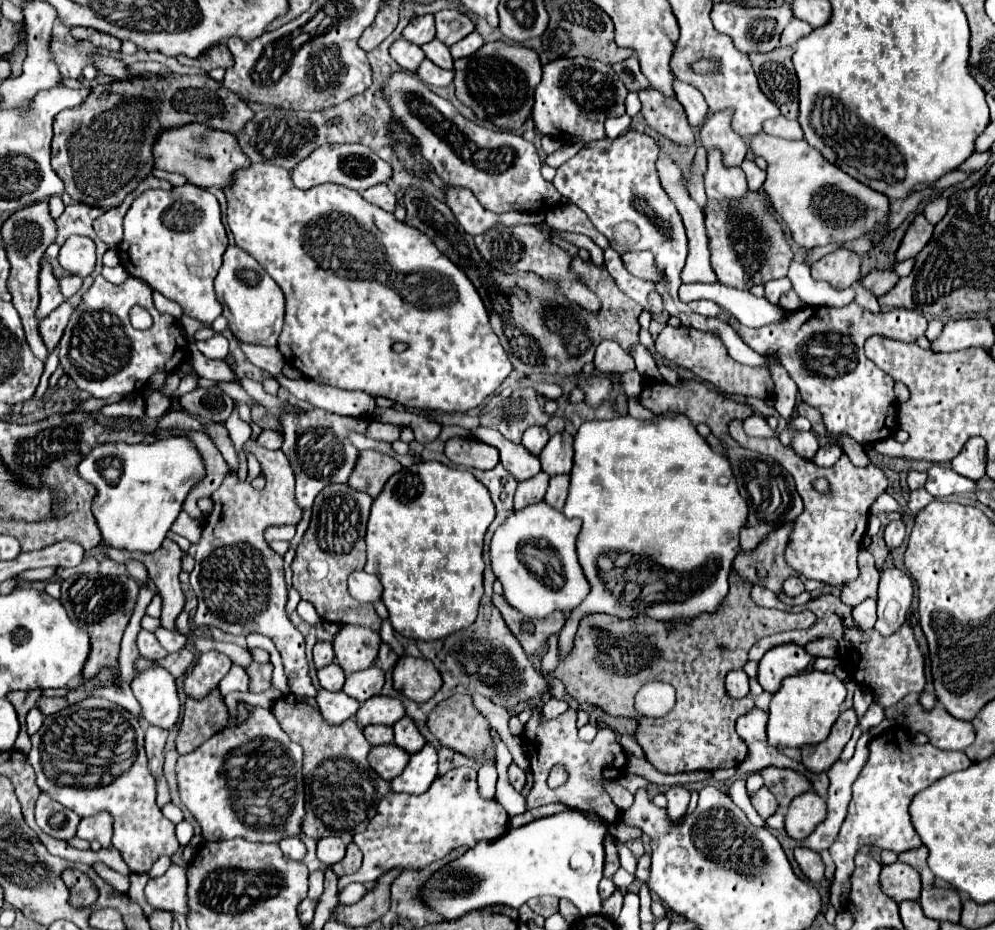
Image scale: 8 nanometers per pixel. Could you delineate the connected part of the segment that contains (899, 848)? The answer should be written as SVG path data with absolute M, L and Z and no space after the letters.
M893 727L869 743L869 759L861 769L859 779L853 785L853 799L849 805L849 813L841 825L841 831L831 845L831 857L837 865L835 879L831 883L831 905L841 913L847 905L849 893L849 873L853 871L853 859L863 845L875 845L881 849L889 849L895 853L903 853L909 849L917 849L921 845L921 837L911 825L909 819L909 803L911 799L939 781L941 777L967 769L971 765L969 757L961 751L941 751L931 743L915 745L909 739L909 733L903 727Z

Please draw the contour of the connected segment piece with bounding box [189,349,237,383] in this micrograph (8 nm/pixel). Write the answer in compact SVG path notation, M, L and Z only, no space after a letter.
M191 349L189 363L193 365L193 369L197 371L199 377L213 379L213 381L235 381L237 383L237 377L235 377L235 373L233 373L233 369L229 367L227 361L209 359L203 353L199 353L197 349Z

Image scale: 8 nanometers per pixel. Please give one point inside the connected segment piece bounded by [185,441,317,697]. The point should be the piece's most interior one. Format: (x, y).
(231, 546)

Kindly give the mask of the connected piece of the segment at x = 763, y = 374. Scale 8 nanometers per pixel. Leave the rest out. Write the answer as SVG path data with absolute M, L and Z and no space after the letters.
M667 325L655 339L655 347L661 357L665 357L667 361L673 361L677 365L683 365L685 369L693 371L701 381L709 383L711 387L715 387L723 393L759 397L759 399L767 399L773 395L773 381L771 381L771 375L767 369L735 363L727 355L727 349L723 347L723 343L709 333L697 331L693 327L669 327Z

